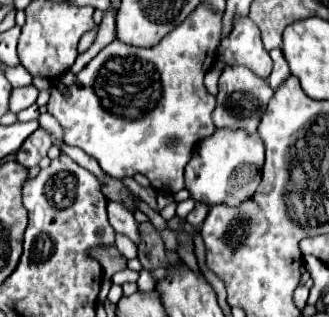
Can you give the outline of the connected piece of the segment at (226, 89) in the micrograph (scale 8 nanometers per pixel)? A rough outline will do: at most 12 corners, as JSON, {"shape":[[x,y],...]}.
{"shape":[[226,67],[212,121],[256,133],[274,97],[248,67]]}

